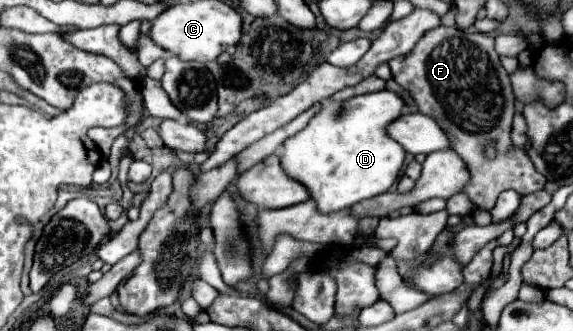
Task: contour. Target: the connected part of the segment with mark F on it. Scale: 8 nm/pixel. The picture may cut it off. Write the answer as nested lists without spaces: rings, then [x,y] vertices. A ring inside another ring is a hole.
[[[436,26],[428,30],[416,46],[404,54],[396,56],[388,62],[394,80],[410,92],[414,98],[418,110],[438,122],[438,126],[450,136],[452,150],[458,152],[458,156],[468,164],[470,168],[470,184],[466,184],[464,192],[470,196],[470,200],[484,210],[492,210],[496,204],[496,198],[504,190],[516,190],[520,194],[526,194],[526,186],[538,186],[538,190],[544,188],[546,178],[534,168],[530,158],[526,156],[526,150],[516,148],[510,142],[510,130],[512,130],[512,116],[514,116],[514,94],[510,86],[510,78],[506,76],[506,70],[500,64],[500,56],[494,50],[494,42],[466,42],[462,40],[460,32],[450,32],[448,26]],[[488,144],[494,144],[496,156],[486,158],[484,150]]]

